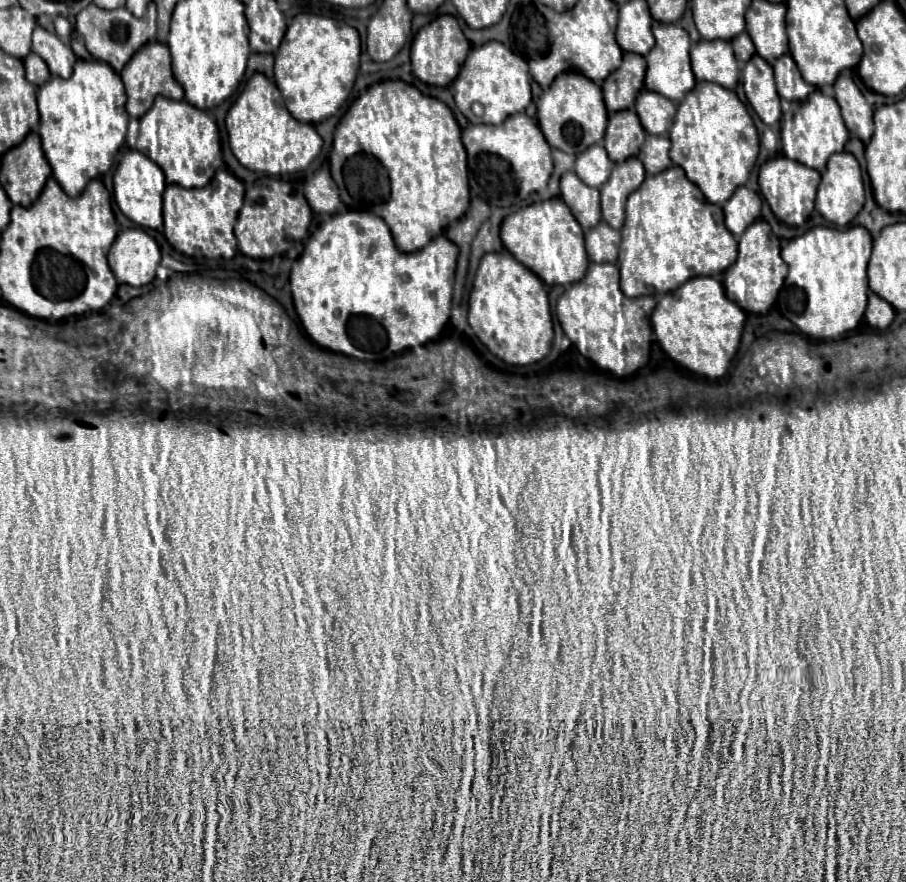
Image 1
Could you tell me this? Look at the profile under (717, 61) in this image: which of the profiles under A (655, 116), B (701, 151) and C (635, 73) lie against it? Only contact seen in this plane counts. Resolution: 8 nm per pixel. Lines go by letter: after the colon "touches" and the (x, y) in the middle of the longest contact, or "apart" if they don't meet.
A: apart
B: touches (716, 84)
C: apart

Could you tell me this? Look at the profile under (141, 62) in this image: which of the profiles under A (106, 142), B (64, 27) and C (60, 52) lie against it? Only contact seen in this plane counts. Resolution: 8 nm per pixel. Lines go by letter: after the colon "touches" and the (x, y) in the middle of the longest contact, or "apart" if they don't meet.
A: touches (126, 95)
B: apart
C: apart

